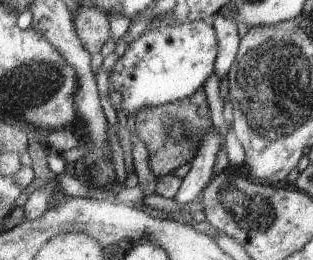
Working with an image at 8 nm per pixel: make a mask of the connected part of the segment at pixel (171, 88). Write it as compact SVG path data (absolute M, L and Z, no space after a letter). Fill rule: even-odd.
M204 18L202 21L191 23L174 23L157 27L148 26L144 32L132 41L125 53L118 58L108 77L110 92L119 92L122 96L121 107L126 116L135 116L146 107L157 107L177 100L190 98L197 90L202 89L206 81L215 73L215 63L219 53L219 40L214 25Z

